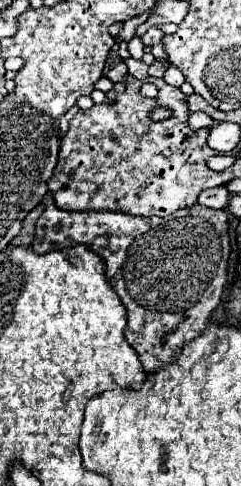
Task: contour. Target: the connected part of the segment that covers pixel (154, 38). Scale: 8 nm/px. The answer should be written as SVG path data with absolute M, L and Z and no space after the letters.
M150 27L150 29L142 35L142 43L144 43L144 47L152 47L152 45L160 43L160 41L162 41L162 37L164 37L164 33L162 33L160 29Z

